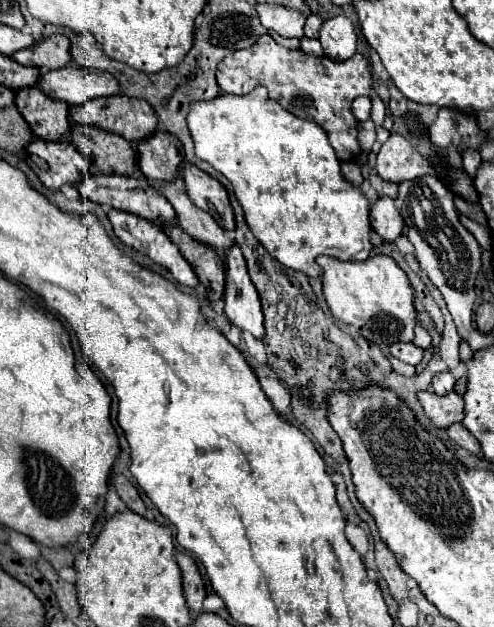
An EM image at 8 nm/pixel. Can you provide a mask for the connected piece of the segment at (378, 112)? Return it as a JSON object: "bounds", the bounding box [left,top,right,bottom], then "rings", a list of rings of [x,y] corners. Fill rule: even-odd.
{"bounds":[371,93,385,127],"rings":[[[377,93],[371,95],[371,101],[373,101],[373,109],[371,109],[371,119],[375,121],[377,127],[383,125],[383,119],[385,119],[385,105],[381,101],[381,97]]]}

